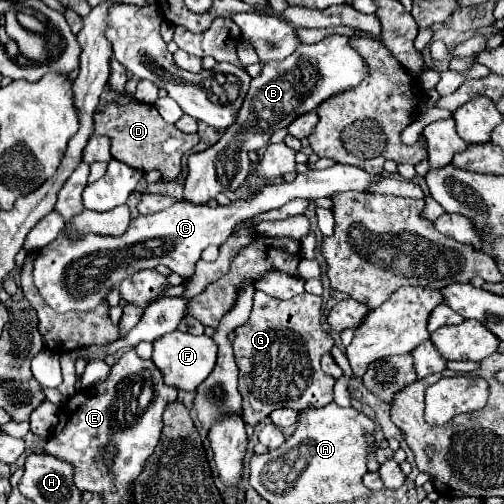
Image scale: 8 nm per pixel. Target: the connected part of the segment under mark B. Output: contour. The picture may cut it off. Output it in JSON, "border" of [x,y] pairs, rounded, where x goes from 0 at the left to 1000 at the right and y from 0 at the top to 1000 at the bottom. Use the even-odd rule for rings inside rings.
{"border":[[[655,67],[627,87],[595,87],[567,119],[528,123],[520,131],[516,151],[500,155],[492,194],[480,206],[480,218],[472,222],[468,246],[444,262],[433,286],[417,290],[405,302],[389,302],[373,313],[373,353],[365,369],[365,381],[369,381],[365,397],[385,401],[385,405],[409,405],[417,393],[425,393],[429,385],[444,377],[468,377],[496,341],[496,317],[492,317],[496,298],[516,298],[520,290],[536,282],[540,262],[548,262],[552,254],[571,254],[595,226],[611,226],[627,218],[643,198],[706,175],[726,151],[730,151],[730,131],[722,115],[710,107],[702,91],[694,91],[694,71],[675,71],[675,67]]]}

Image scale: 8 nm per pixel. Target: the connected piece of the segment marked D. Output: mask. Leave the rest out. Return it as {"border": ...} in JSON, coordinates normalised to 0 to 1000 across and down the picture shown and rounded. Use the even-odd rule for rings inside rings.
{"border":[[[214,206],[206,222],[190,226],[187,270],[214,270],[222,278],[222,310],[278,341],[317,337],[321,357],[345,357],[357,345],[361,310],[381,298],[393,282],[393,266],[365,266],[345,246],[325,242],[310,210],[298,206]]]}

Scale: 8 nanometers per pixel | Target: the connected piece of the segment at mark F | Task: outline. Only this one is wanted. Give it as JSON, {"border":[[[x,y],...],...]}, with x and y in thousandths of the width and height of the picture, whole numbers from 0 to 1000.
{"border":[[[337,659],[317,667],[306,679],[306,702],[302,702],[302,718],[317,730],[325,758],[337,766],[349,766],[353,774],[369,774],[369,778],[385,778],[389,766],[397,758],[409,754],[409,746],[421,738],[425,722],[429,722],[429,702],[433,702],[433,687],[429,679],[401,663],[401,667],[385,667],[385,663],[365,663],[365,659]]]}

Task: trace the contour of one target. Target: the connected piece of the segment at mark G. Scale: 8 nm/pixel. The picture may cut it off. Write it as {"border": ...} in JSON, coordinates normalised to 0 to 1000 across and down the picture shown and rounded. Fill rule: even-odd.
{"border":[[[516,575],[504,579],[496,635],[464,655],[464,706],[476,730],[472,774],[480,782],[480,833],[488,841],[508,845],[556,806],[603,813],[659,798],[667,754],[635,730],[635,710],[659,694],[663,671],[639,655],[635,611],[639,591],[611,579],[567,599]]]}

